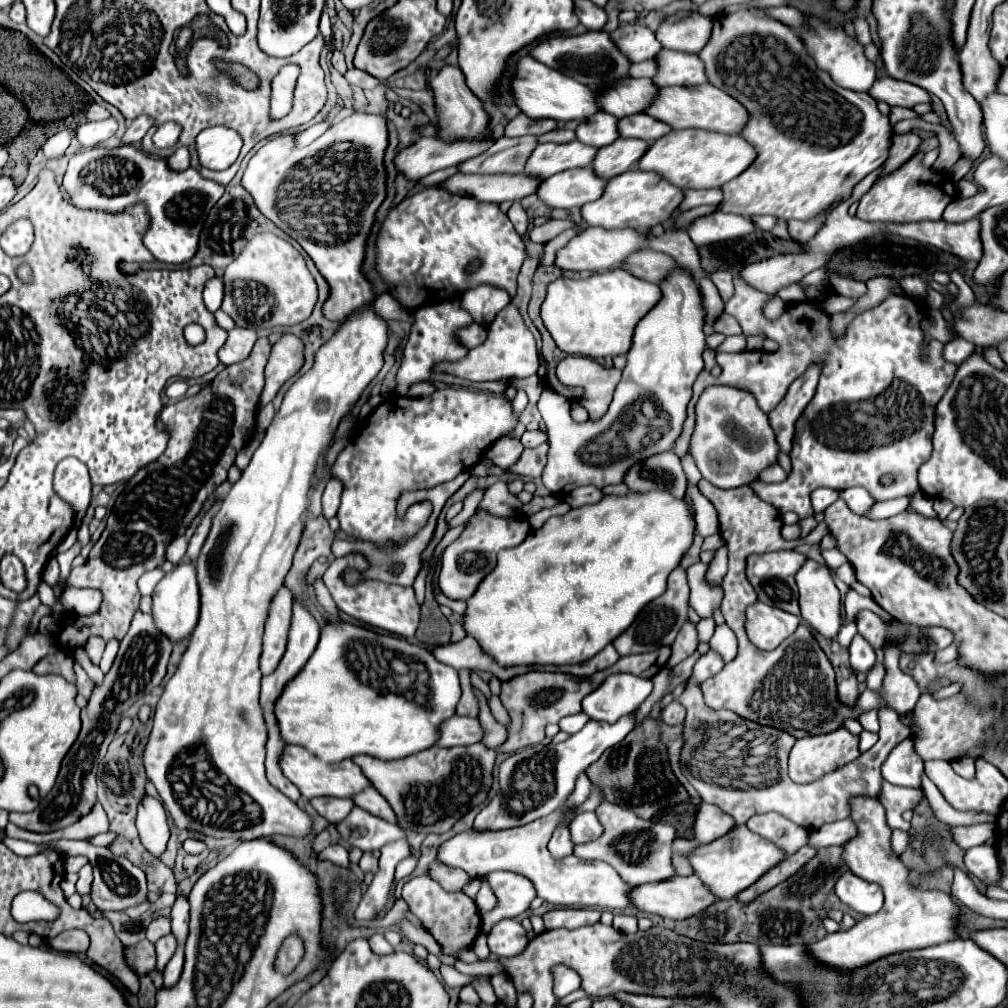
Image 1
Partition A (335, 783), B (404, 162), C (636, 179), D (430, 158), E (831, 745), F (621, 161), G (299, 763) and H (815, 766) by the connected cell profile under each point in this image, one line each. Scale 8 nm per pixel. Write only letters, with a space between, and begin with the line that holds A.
A G
B D
C
E H
F

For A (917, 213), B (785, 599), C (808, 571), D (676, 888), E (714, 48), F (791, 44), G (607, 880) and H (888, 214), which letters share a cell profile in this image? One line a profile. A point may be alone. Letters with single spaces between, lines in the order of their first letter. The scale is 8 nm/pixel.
A H
B
C
D
E F
G

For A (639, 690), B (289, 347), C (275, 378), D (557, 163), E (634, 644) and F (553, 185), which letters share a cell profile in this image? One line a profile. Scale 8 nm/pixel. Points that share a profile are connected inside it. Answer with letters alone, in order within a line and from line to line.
A
B C
D
E
F

